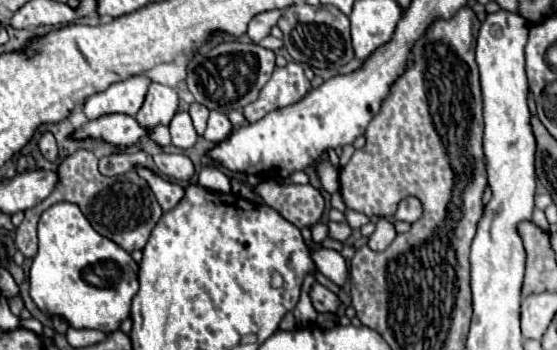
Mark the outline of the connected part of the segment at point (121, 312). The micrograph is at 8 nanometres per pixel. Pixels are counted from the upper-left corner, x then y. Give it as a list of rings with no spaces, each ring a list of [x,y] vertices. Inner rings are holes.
[[[60,202],[48,208],[38,224],[38,254],[30,268],[30,296],[46,316],[62,316],[72,328],[96,328],[106,334],[118,330],[120,322],[130,316],[132,296],[138,292],[138,264],[116,242],[100,236],[78,206]]]

